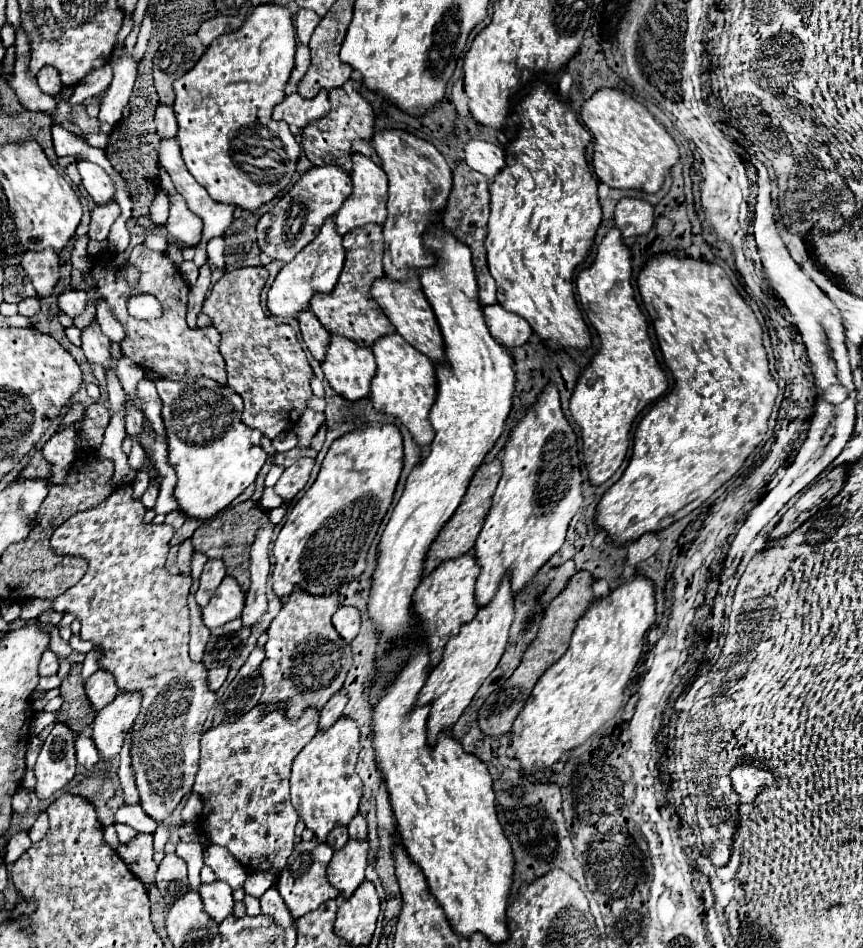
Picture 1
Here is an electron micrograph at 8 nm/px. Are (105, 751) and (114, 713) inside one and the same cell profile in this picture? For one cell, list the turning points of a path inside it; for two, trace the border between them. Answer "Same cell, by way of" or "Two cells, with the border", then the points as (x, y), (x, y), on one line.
Same cell, by way of (104, 748)

